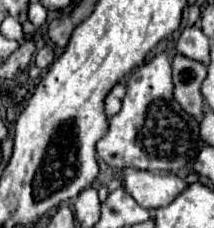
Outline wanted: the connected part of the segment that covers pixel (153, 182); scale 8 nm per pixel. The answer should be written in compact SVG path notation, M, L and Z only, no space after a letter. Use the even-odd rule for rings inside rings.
M138 168L120 170L122 188L144 208L160 208L170 204L188 182L176 174L154 174Z

